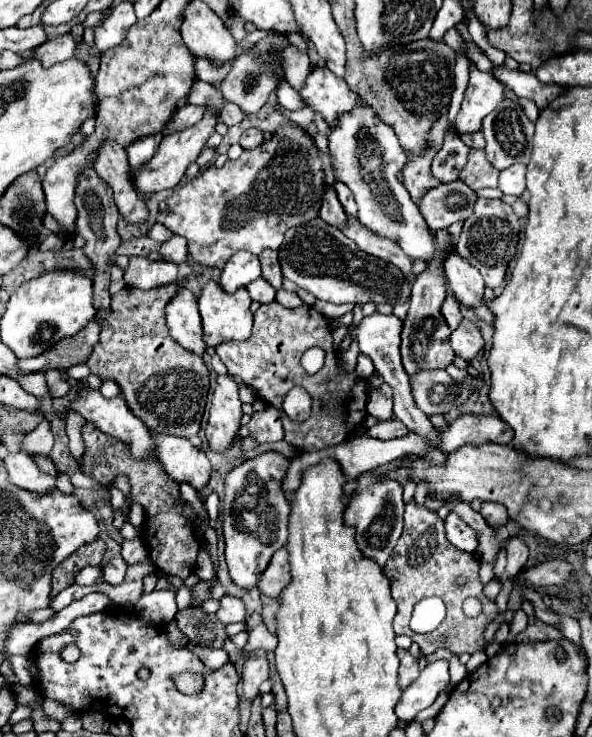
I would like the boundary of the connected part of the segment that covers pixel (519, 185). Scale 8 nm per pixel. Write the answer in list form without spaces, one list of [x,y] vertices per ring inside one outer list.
[[[513,164],[509,168],[505,168],[499,176],[499,188],[503,194],[511,194],[511,196],[521,196],[525,190],[525,164]]]

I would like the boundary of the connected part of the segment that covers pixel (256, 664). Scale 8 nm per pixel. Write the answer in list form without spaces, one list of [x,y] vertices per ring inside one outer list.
[[[251,656],[243,664],[241,670],[241,682],[243,682],[243,694],[253,700],[259,692],[259,684],[269,678],[269,662],[265,656]]]

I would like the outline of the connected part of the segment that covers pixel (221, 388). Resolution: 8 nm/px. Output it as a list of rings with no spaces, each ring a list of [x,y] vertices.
[[[219,376],[209,412],[209,422],[205,428],[207,444],[211,450],[225,452],[235,444],[241,416],[243,412],[239,400],[239,386],[229,376]]]

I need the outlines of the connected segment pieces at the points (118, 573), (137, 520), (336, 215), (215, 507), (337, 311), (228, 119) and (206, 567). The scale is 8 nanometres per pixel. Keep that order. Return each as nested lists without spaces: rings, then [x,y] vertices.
[[[121,554],[113,556],[109,560],[109,564],[103,568],[103,580],[109,584],[119,584],[125,578],[125,570],[127,570],[127,562],[123,560]]]
[[[132,504],[128,521],[135,527],[140,527],[145,521],[145,512],[141,505]]]
[[[327,188],[325,196],[323,196],[323,206],[321,206],[321,218],[335,226],[335,228],[343,228],[347,224],[347,214],[345,210],[341,208],[339,200],[337,200],[337,194],[333,188]]]
[[[215,492],[207,496],[207,510],[209,510],[209,526],[217,528],[219,514],[221,514],[221,504],[219,504],[219,496]]]
[[[317,300],[315,310],[319,310],[327,318],[341,318],[343,314],[347,314],[347,312],[353,310],[353,304],[331,304],[331,302]]]
[[[227,102],[225,110],[221,110],[221,122],[225,122],[227,126],[237,126],[237,124],[241,124],[243,118],[245,118],[243,112],[231,102]]]
[[[201,540],[201,550],[197,556],[197,574],[201,580],[215,580],[215,572],[213,572],[213,562],[205,550],[205,542]]]

